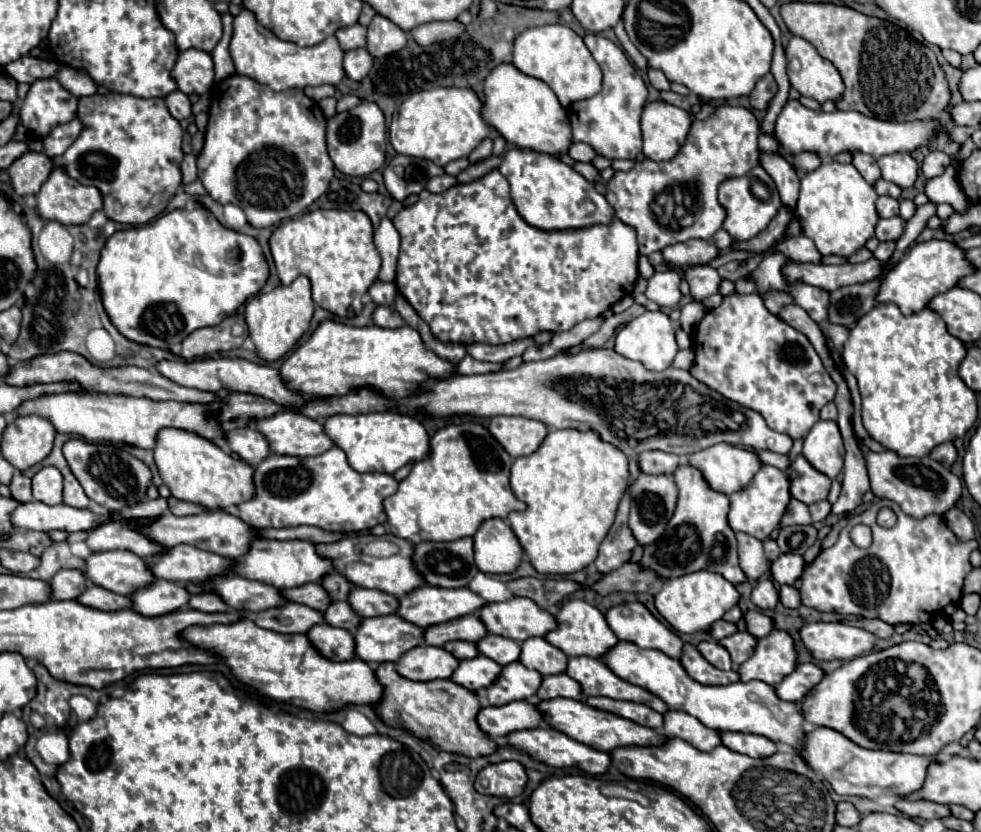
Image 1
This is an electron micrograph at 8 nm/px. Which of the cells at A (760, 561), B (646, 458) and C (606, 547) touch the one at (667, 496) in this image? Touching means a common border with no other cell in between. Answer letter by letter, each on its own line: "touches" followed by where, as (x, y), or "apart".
A: apart
B: touches (656, 474)
C: touches (628, 516)

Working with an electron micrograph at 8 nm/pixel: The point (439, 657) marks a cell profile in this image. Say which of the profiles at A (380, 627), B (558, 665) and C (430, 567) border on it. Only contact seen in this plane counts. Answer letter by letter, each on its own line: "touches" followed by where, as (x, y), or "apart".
A: touches (407, 651)
B: apart
C: apart

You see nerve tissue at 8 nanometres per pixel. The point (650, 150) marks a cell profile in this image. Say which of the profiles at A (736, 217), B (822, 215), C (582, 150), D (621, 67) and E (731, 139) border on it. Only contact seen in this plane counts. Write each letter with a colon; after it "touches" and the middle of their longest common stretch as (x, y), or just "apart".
A: apart
B: apart
C: apart
D: touches (640, 127)
E: touches (677, 152)

